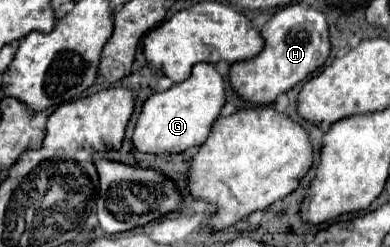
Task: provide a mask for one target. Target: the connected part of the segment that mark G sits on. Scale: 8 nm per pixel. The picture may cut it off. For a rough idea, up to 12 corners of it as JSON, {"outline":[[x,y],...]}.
{"outline":[[213,63],[151,95],[133,143],[143,153],[203,145],[225,105]]}

